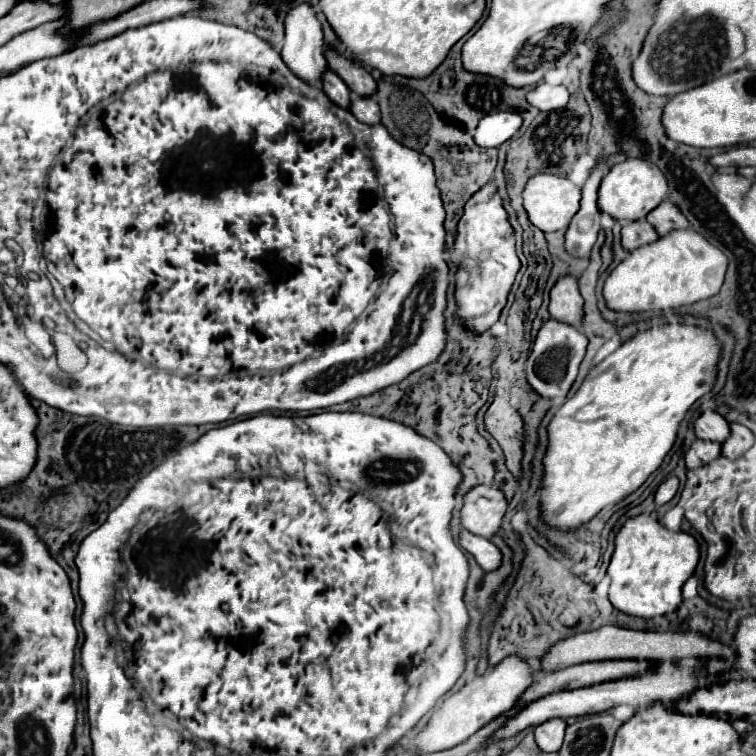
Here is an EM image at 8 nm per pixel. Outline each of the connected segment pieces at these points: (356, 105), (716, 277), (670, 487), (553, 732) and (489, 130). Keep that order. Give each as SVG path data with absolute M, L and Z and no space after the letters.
M354 98L350 112L364 124L380 124L380 108L372 98Z
M674 230L654 244L636 248L620 262L604 282L606 306L614 312L668 312L696 304L720 292L728 258L704 236L688 230Z
M674 476L666 478L666 480L658 486L658 490L656 490L656 498L654 498L656 508L662 506L662 504L666 504L668 500L672 500L676 492L678 492L678 478L674 478Z
M552 718L534 728L536 744L540 746L542 752L558 752L564 740L564 730L566 730L566 722L562 718Z
M494 112L480 120L474 130L474 140L482 148L498 148L510 140L520 126L522 118L516 112Z

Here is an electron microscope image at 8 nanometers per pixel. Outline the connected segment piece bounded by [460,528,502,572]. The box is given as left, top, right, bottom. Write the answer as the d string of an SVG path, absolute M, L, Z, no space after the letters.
M460 528L460 546L464 550L468 550L486 572L496 570L500 566L500 558L502 558L500 550L490 540L476 536L476 534L468 532L466 528Z

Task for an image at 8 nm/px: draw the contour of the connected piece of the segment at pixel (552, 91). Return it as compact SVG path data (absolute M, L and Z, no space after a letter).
M540 82L536 88L532 88L526 94L526 100L528 104L532 104L542 112L550 112L550 110L564 108L564 104L568 102L568 90L564 86L552 86L552 84Z

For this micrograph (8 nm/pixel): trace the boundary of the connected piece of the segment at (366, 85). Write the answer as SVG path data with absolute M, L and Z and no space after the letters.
M326 50L326 58L328 58L330 68L346 82L346 86L350 88L354 96L374 96L376 94L378 84L366 68L342 58L340 54L332 50Z

